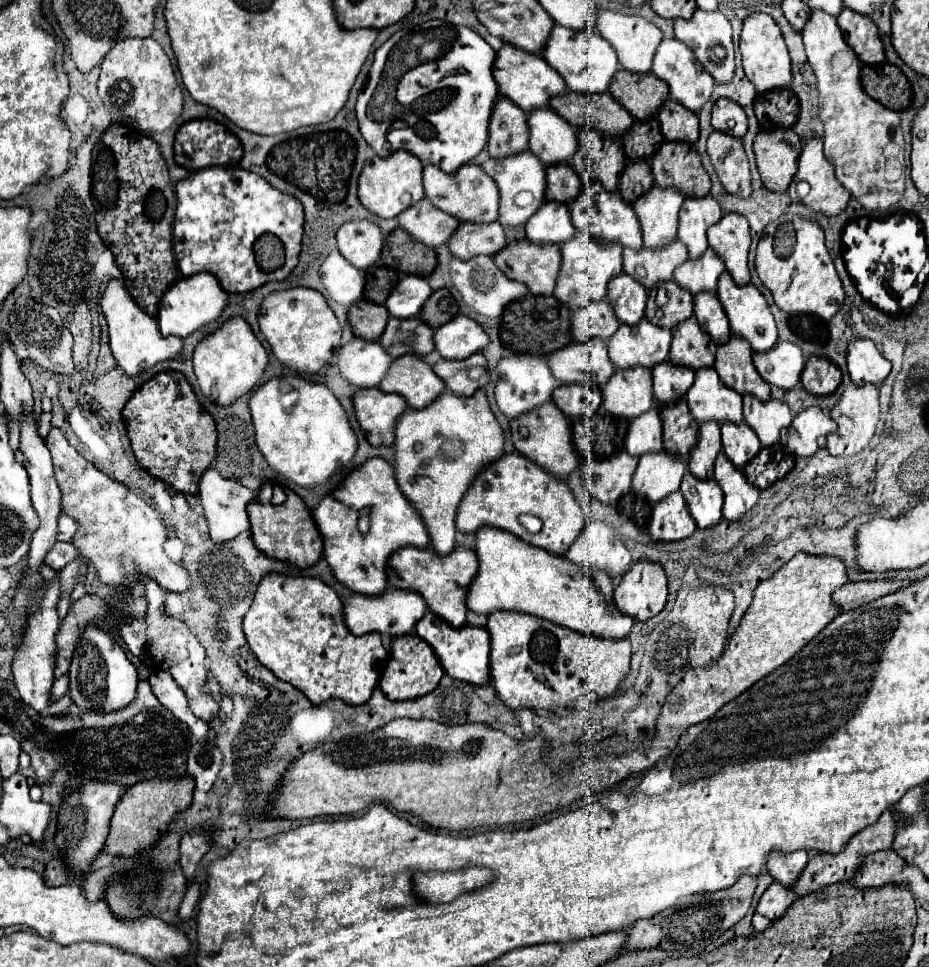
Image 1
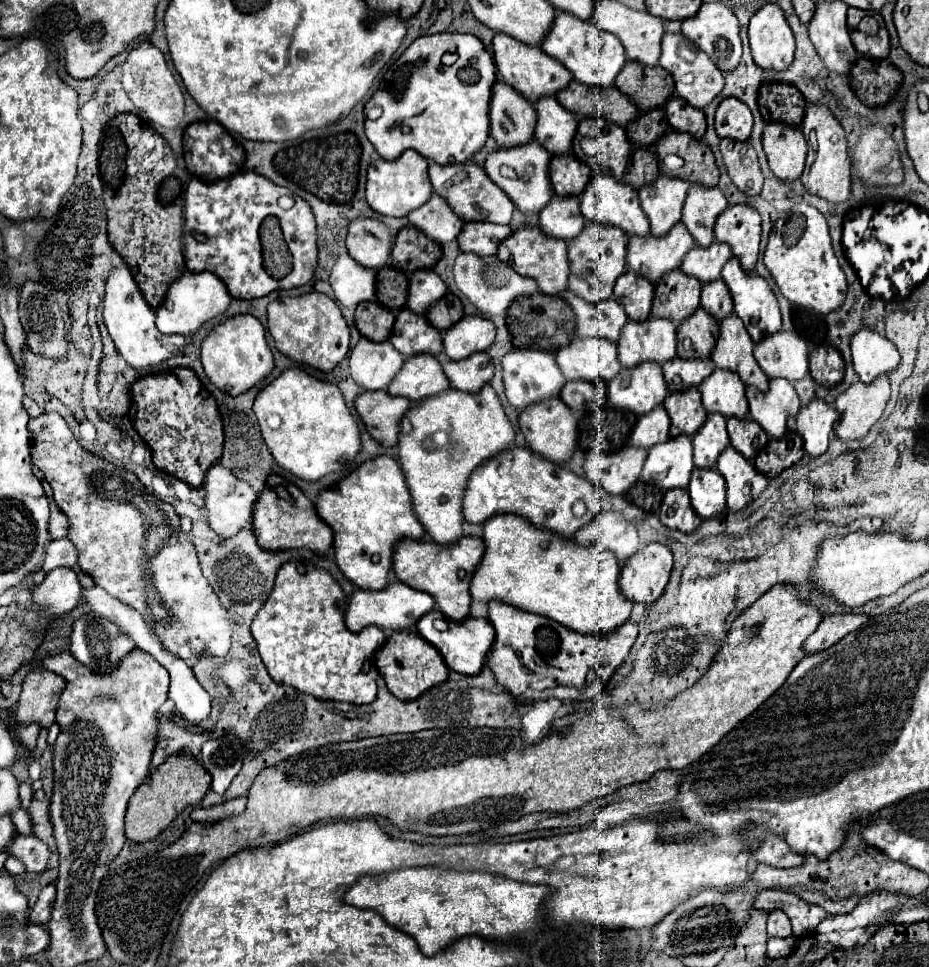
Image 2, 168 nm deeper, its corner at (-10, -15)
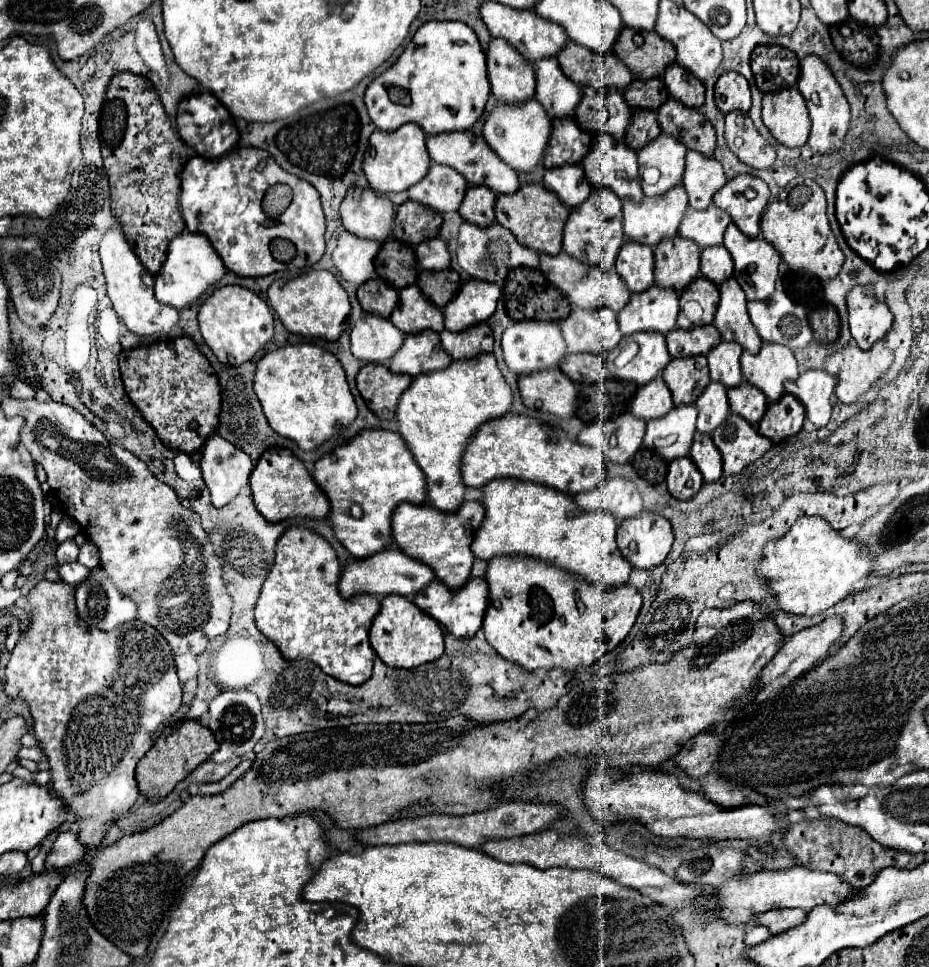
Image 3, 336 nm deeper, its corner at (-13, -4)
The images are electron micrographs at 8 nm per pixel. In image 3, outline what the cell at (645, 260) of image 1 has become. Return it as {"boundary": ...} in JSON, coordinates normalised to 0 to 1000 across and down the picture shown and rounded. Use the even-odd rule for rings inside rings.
{"boundary":[[[728,191],[726,195],[721,195],[719,200],[715,200],[710,204],[693,204],[689,210],[674,206],[670,212],[672,212],[670,214],[670,218],[672,218],[672,243],[680,249],[704,255],[713,247],[730,243],[730,235],[732,235],[732,229],[736,224],[736,216],[741,214],[741,202],[738,202],[734,191]]]}

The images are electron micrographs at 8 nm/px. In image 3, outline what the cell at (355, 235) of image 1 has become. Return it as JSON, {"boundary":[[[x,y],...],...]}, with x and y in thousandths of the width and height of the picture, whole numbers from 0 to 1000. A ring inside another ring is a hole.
{"boundary":[[[377,193],[366,212],[366,226],[370,235],[385,245],[416,249],[422,241],[424,212],[418,204],[407,202],[398,193]]]}

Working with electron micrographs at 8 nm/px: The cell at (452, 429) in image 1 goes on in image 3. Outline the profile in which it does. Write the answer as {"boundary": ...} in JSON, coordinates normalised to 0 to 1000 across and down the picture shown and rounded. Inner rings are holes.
{"boundary":[[[530,365],[512,367],[510,373],[487,373],[480,382],[454,386],[443,392],[426,421],[428,446],[443,466],[450,483],[459,491],[461,516],[467,524],[480,531],[487,531],[495,524],[499,518],[495,481],[502,456],[517,437],[543,429],[549,419],[551,402],[543,394]]]}

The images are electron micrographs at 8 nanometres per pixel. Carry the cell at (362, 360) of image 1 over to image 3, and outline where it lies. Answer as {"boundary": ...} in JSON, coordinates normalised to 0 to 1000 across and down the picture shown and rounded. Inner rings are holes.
{"boundary":[[[392,324],[377,342],[381,369],[394,375],[416,375],[433,357],[435,344],[416,328]]]}

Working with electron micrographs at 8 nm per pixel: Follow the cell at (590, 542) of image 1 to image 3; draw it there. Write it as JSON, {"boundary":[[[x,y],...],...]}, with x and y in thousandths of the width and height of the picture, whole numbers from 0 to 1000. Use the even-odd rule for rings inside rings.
{"boundary":[[[667,491],[659,495],[650,495],[644,504],[635,508],[622,510],[618,518],[626,526],[654,526],[665,535],[665,539],[685,535],[693,526],[687,504],[678,495]]]}

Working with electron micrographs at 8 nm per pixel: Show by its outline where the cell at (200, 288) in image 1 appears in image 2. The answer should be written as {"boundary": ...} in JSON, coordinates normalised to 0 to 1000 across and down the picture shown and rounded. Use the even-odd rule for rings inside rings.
{"boundary":[[[197,281],[197,285],[184,294],[178,312],[169,321],[167,335],[175,345],[203,347],[203,345],[212,343],[219,335],[223,335],[229,329],[244,323],[247,314],[249,314],[249,306],[247,306],[242,294],[238,294],[238,290],[234,290],[234,285],[229,285],[227,281],[219,281],[219,283]]]}

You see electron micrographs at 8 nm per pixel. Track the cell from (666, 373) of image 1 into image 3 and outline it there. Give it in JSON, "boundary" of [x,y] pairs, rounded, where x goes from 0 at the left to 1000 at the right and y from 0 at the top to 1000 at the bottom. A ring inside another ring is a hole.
{"boundary":[[[766,336],[747,338],[747,340],[723,340],[717,346],[719,363],[723,369],[743,369],[743,367],[760,367],[775,353],[773,340]]]}

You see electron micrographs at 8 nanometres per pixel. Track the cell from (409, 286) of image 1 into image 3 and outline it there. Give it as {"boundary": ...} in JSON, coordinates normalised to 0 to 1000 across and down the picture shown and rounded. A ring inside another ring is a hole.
{"boundary":[[[471,243],[448,253],[448,266],[454,278],[480,278],[484,276],[484,262],[480,249]]]}

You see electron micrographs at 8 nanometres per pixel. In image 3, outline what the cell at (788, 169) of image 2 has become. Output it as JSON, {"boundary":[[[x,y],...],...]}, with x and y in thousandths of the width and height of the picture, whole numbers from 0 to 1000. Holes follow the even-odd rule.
{"boundary":[[[857,88],[822,96],[820,123],[831,140],[846,152],[863,152],[870,146],[872,121]]]}

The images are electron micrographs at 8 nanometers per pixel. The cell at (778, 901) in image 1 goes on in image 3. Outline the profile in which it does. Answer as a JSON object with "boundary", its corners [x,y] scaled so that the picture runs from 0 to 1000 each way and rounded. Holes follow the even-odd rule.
{"boundary":[[[831,940],[827,944],[816,946],[814,952],[816,957],[822,957],[831,967],[837,967],[837,965],[844,965],[865,954],[868,946],[870,944],[865,940]]]}

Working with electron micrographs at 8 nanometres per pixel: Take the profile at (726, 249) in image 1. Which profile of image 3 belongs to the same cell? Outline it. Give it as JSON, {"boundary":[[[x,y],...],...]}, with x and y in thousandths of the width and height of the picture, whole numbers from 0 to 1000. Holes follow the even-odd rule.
{"boundary":[[[792,181],[769,200],[769,210],[775,216],[784,218],[794,237],[807,245],[814,245],[818,241],[818,224],[827,208],[829,208],[827,191],[812,181]],[[803,193],[814,195],[816,202],[812,206],[803,206],[801,204]]]}

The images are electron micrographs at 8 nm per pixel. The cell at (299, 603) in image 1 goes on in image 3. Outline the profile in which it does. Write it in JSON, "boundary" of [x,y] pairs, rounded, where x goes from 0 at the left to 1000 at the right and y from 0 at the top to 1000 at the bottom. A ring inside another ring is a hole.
{"boundary":[[[310,545],[297,562],[295,586],[282,603],[280,619],[276,624],[276,648],[286,659],[291,659],[293,665],[299,667],[301,675],[308,681],[332,681],[336,686],[342,686],[353,698],[377,708],[388,708],[400,698],[403,673],[398,669],[396,655],[400,648],[400,640],[409,630],[409,622],[398,613],[385,613],[377,619],[366,617],[364,599],[366,582],[357,564],[332,545]]]}

